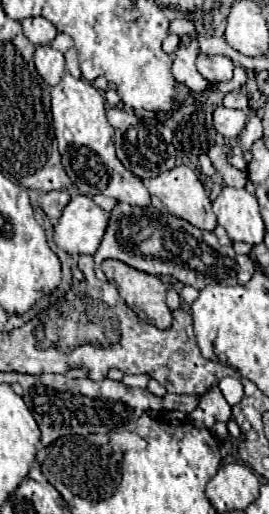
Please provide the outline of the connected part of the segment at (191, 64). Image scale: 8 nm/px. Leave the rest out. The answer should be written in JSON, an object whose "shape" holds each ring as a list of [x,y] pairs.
{"shape":[[[193,30],[189,34],[189,42],[179,46],[173,54],[173,76],[177,82],[185,84],[199,102],[203,102],[203,92],[209,88],[211,82],[205,82],[205,78],[201,78],[201,74],[195,68],[195,60],[199,56],[199,42],[197,42],[197,30]]]}

